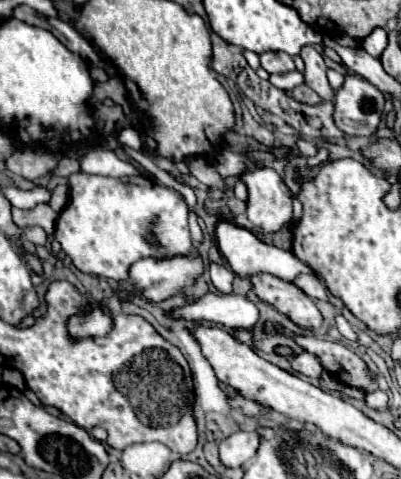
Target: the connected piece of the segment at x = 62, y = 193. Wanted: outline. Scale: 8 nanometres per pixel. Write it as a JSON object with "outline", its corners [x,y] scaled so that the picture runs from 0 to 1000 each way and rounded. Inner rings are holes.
{"outline":[[[140,390],[130,399],[130,411],[125,411],[125,432],[150,445],[170,424],[170,390]]]}

